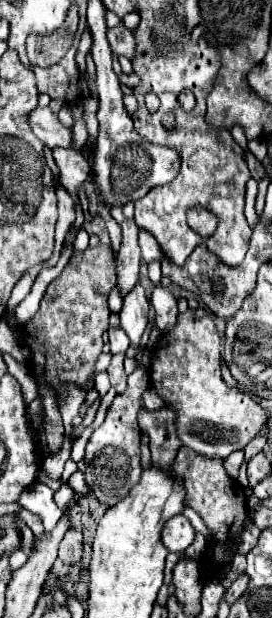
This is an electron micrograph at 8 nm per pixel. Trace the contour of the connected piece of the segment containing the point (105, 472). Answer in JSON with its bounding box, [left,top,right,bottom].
[85,367,149,505]

